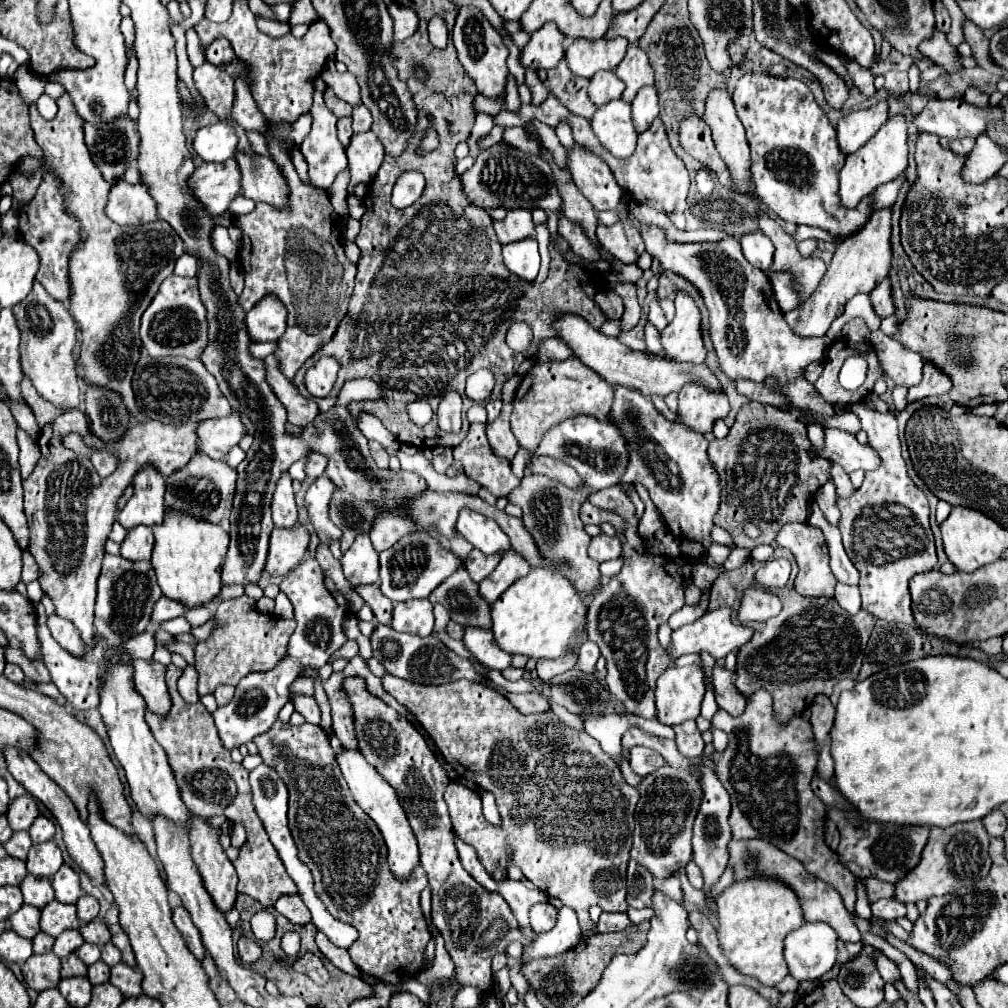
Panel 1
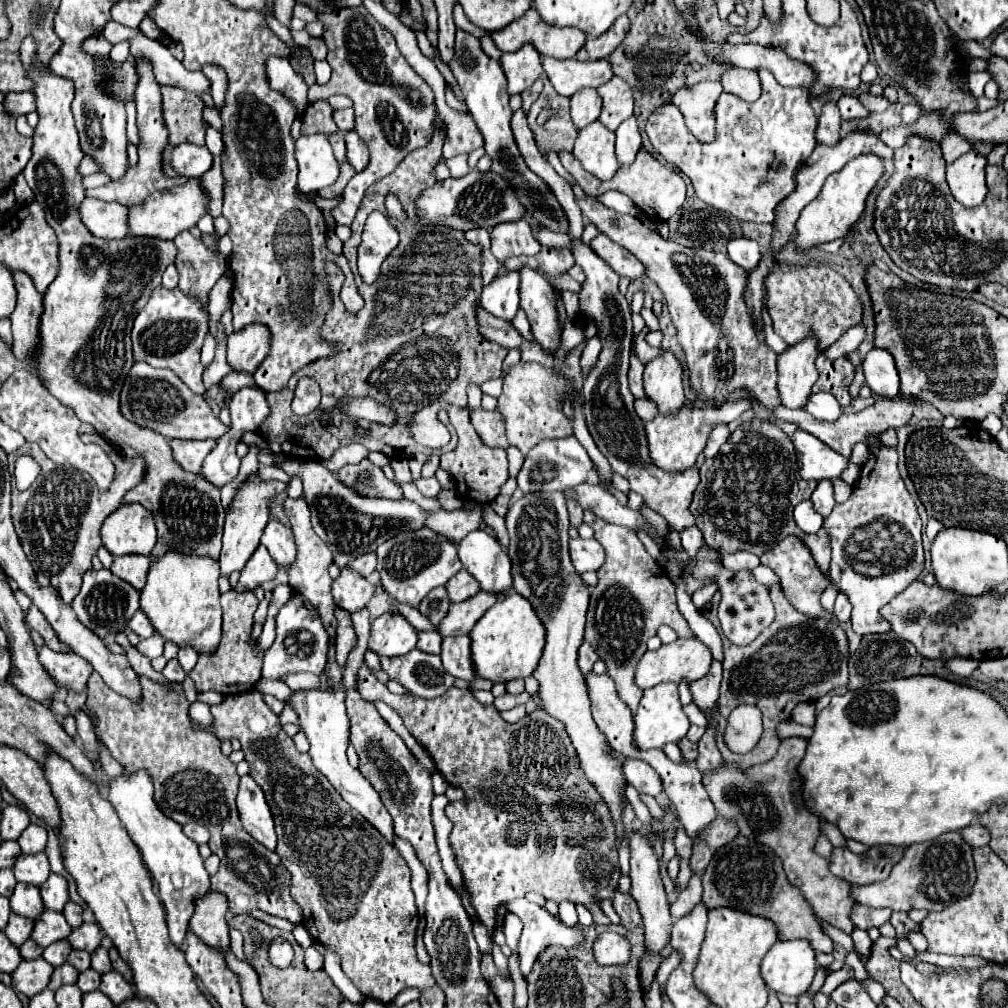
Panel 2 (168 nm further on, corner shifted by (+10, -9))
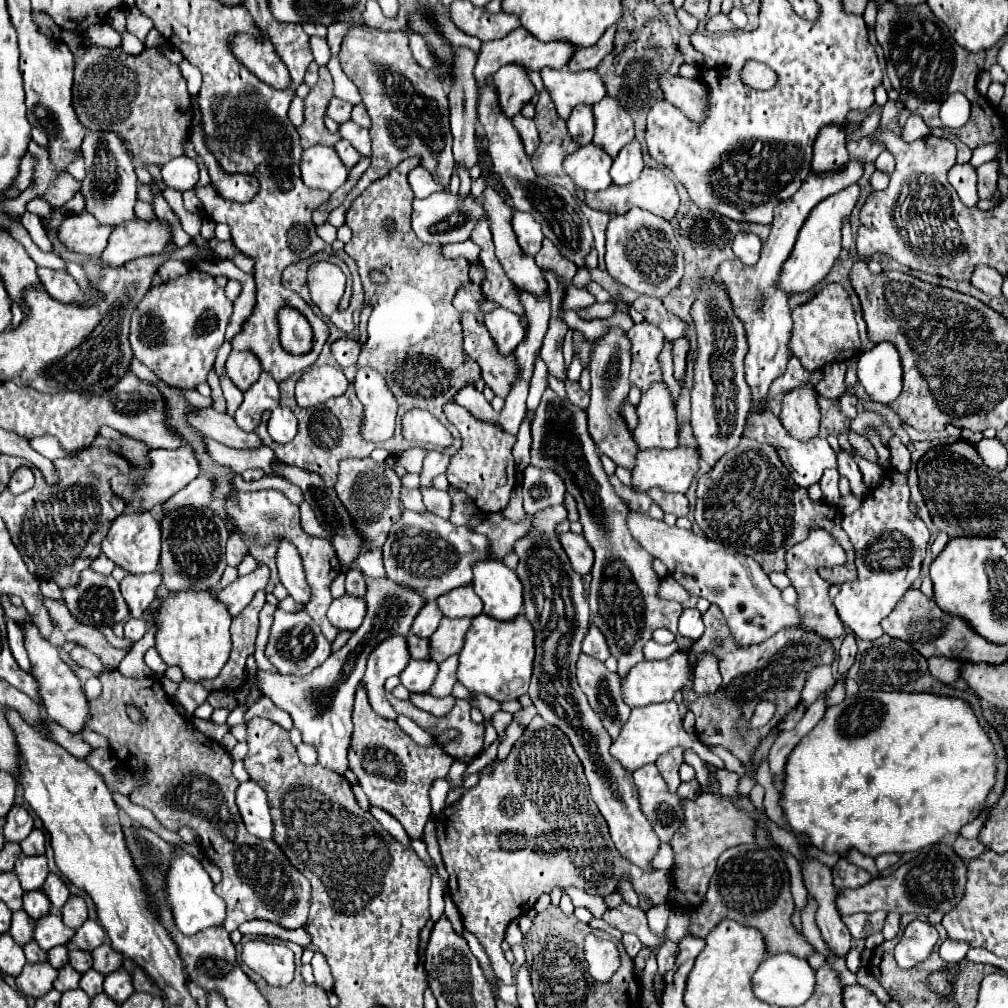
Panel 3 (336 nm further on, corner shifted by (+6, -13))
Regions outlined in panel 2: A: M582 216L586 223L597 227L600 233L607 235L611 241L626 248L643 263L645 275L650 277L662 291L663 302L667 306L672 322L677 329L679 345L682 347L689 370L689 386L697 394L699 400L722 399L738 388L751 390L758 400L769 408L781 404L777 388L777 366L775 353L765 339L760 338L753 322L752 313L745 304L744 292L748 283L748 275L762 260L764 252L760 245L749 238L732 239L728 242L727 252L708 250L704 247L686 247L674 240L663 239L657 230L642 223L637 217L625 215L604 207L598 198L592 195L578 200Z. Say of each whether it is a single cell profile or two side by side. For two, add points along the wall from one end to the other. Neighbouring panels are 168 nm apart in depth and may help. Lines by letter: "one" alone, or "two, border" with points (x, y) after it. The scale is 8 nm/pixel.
A: two, border (727, 252), (729, 258), (735, 264), (749, 271)

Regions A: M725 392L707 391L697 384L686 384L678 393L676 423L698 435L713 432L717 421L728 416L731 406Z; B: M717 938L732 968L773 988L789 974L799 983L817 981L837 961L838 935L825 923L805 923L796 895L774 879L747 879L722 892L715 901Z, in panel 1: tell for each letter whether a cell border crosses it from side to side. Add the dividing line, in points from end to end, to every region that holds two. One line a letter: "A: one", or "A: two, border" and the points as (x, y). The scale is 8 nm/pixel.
A: one
B: two, border (805, 923), (802, 923), (796, 929), (792, 929), (783, 938), (782, 955), (788, 973)

